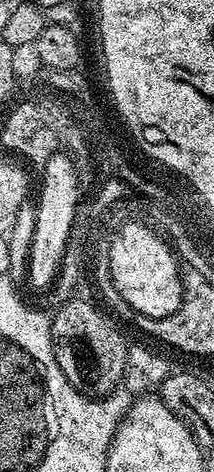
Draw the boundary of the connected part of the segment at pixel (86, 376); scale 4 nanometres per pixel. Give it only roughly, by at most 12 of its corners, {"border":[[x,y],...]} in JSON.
{"border":[[70,304],[51,321],[57,366],[77,391],[122,385],[129,345]]}

